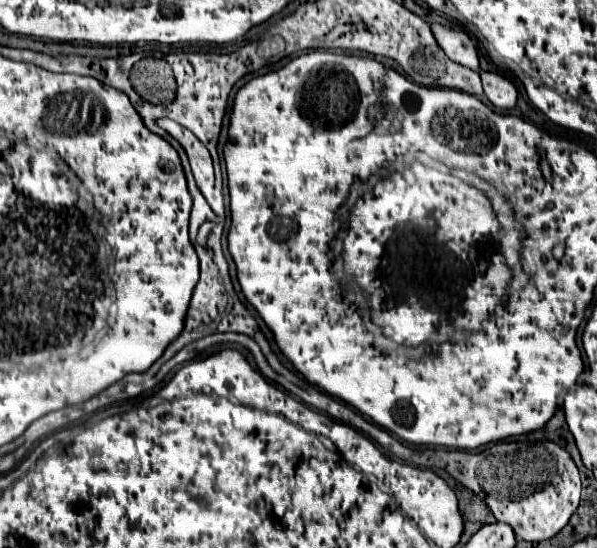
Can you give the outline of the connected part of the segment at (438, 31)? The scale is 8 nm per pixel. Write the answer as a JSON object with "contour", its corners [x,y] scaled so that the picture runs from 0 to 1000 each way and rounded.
{"contour":[[[724,42],[720,53],[727,57],[727,68],[730,68],[734,82],[744,89],[744,97],[757,111],[774,115],[774,119],[791,122],[791,126],[801,126],[797,82],[777,57],[767,57],[767,53],[737,46],[737,42]]]}

